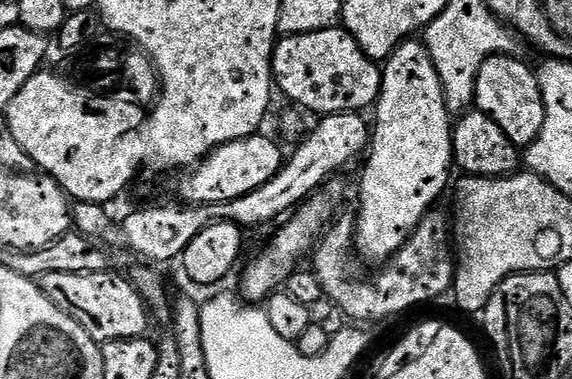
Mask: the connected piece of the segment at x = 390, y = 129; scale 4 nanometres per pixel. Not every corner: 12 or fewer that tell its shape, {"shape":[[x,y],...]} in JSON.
{"shape":[[427,44],[383,62],[356,252],[387,263],[454,169]]}

